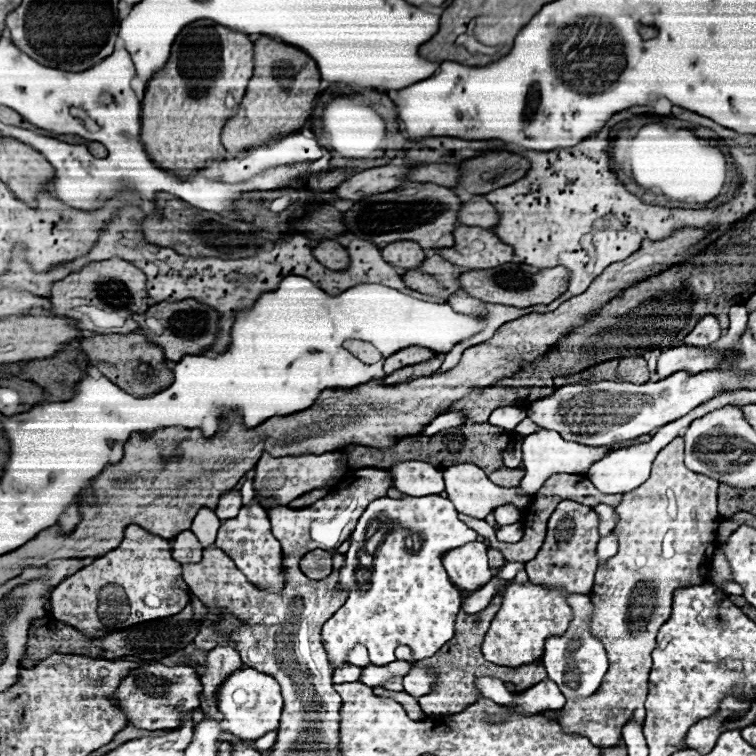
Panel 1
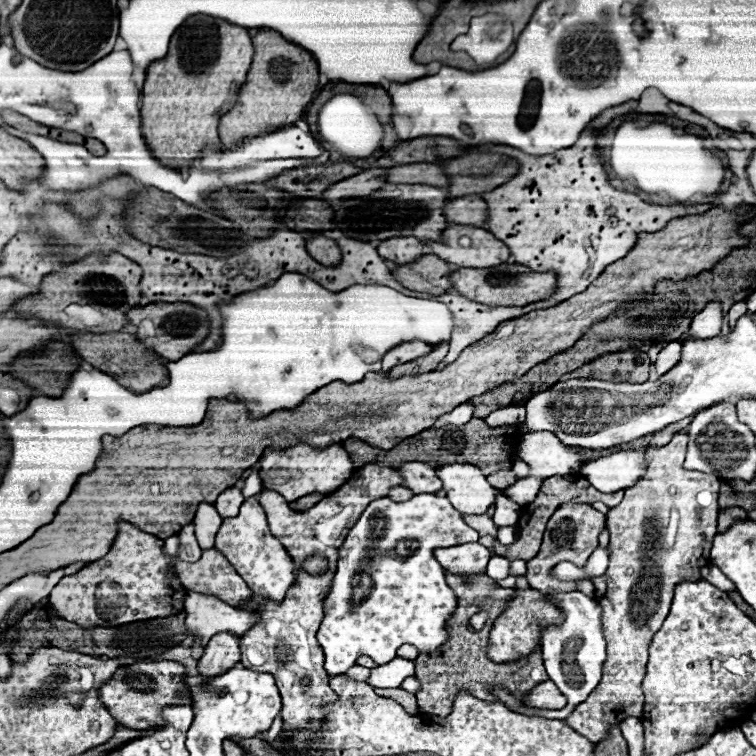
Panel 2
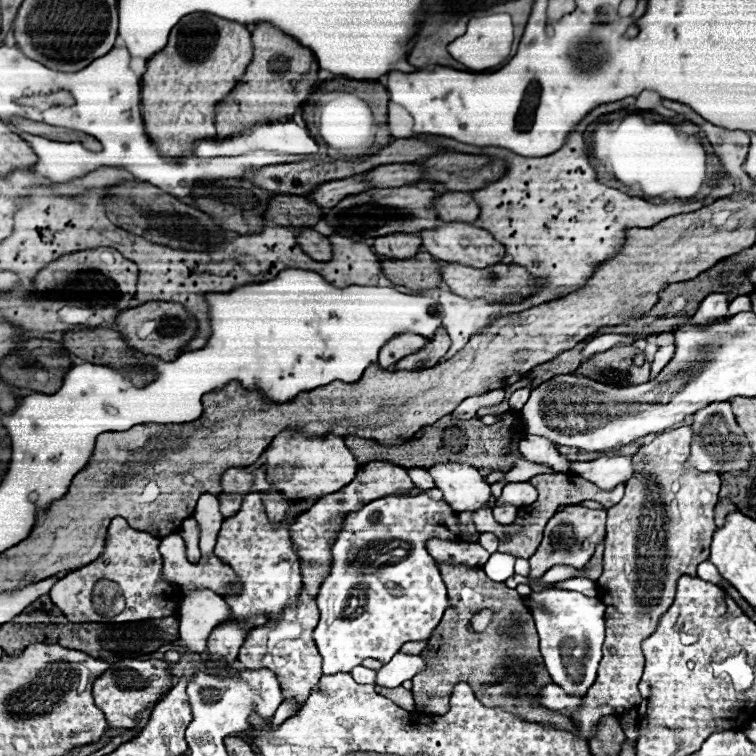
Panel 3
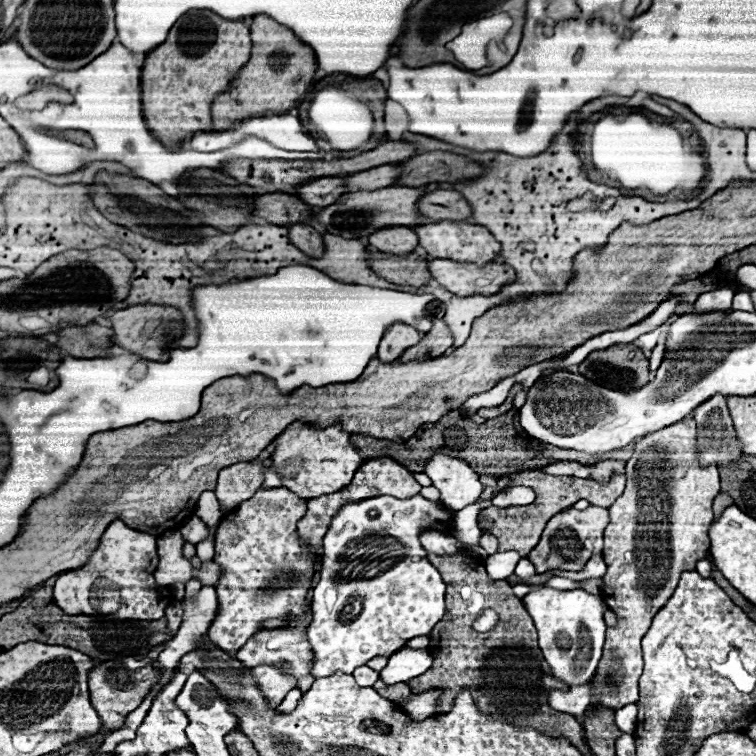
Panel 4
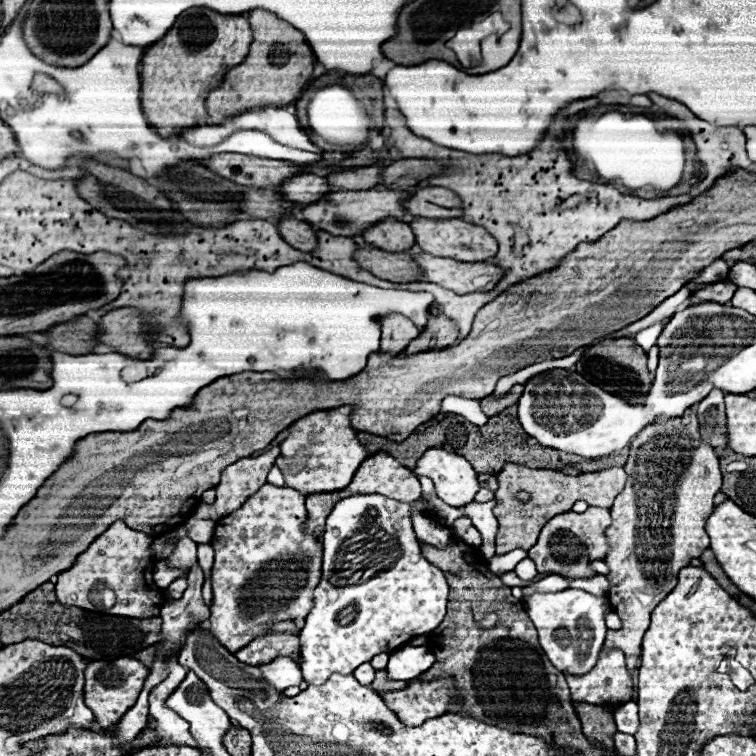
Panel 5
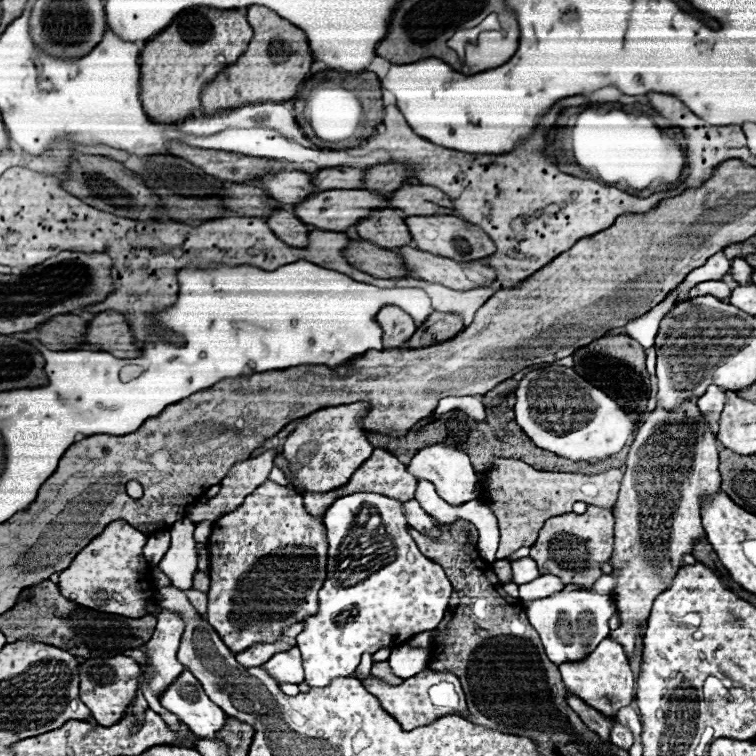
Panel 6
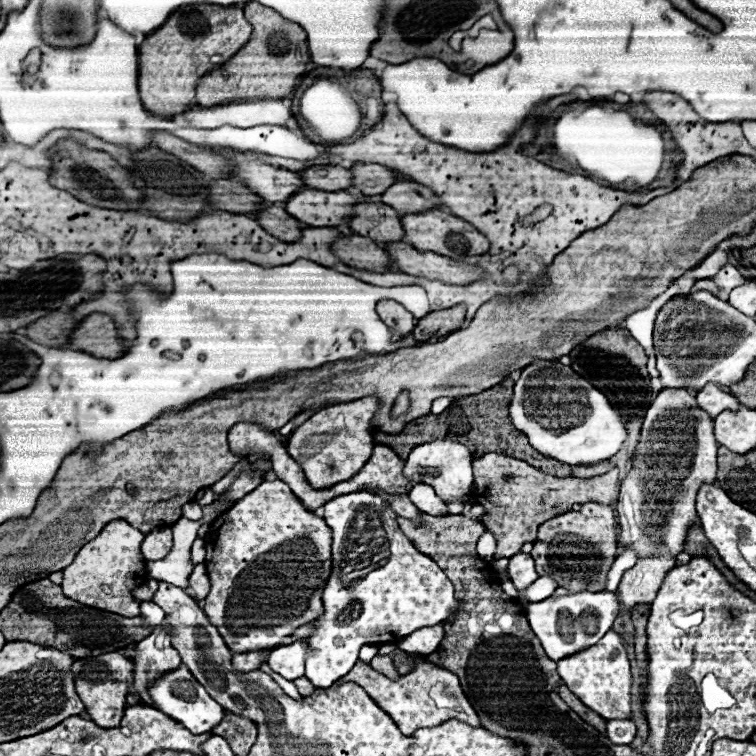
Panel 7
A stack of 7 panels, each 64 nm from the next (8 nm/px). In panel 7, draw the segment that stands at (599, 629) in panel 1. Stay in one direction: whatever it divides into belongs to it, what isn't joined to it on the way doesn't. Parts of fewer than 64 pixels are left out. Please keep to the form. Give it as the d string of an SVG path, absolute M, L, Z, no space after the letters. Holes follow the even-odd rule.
M690 388L660 390L646 412L632 468L616 504L620 542L644 558L620 580L620 602L626 608L650 604L656 598L666 572L676 566L676 554L684 548L688 528L700 522L696 514L698 488L716 480L718 442L712 432L712 418L698 408Z

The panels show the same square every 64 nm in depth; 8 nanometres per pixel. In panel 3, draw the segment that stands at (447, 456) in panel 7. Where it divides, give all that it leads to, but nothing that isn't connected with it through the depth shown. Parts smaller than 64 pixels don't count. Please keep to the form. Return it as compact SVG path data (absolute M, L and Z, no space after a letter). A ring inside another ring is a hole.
M436 464L430 470L436 488L442 490L444 500L456 512L478 510L490 500L490 486L480 472L468 464Z

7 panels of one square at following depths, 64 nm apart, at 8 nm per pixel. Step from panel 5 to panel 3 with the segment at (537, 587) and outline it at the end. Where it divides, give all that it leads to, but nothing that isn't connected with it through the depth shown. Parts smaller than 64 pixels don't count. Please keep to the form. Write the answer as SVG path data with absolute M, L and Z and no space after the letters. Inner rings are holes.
M570 578L570 580L556 582L554 586L562 588L562 590L576 590L576 592L582 592L586 596L596 596L596 584L588 578Z

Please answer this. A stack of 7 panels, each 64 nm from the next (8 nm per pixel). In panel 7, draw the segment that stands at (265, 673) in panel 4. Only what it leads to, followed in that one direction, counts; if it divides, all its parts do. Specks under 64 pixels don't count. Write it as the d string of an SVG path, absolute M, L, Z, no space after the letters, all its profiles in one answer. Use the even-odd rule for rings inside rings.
M296 640L286 646L276 646L268 654L268 664L274 672L284 676L286 680L296 680L304 676L304 664L306 664L308 646L304 640Z

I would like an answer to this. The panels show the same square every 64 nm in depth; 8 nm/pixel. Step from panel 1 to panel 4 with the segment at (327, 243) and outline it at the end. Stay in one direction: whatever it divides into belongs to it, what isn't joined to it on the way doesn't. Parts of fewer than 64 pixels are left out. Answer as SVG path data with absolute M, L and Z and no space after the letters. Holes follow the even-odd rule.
M290 224L288 238L290 238L290 242L294 242L294 246L298 246L302 252L310 254L312 258L320 258L324 252L322 234L318 234L308 224Z

